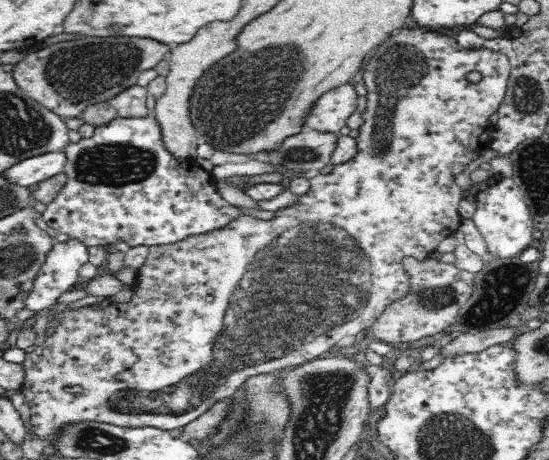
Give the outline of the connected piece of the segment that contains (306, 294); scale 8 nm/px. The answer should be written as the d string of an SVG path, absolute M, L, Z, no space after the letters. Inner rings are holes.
M405 27L393 31L391 38L389 38L389 42L383 42L381 46L377 46L377 50L373 50L373 54L369 54L369 60L365 60L365 70L362 72L362 78L363 82L365 82L364 85L366 86L366 90L368 91L366 94L367 107L362 112L364 123L358 128L358 136L356 139L359 147L359 154L355 156L355 158L349 160L349 162L345 162L345 164L334 166L334 169L329 174L319 174L319 176L311 178L311 190L309 190L305 196L299 197L298 203L293 206L278 209L272 220L259 220L254 219L249 215L243 215L241 218L237 218L231 226L215 229L213 232L209 232L207 234L187 237L185 240L176 242L174 245L168 244L148 247L148 256L146 261L138 270L138 275L135 280L137 288L133 291L134 293L128 303L112 303L103 309L93 306L79 307L78 309L66 309L60 312L58 308L52 309L54 318L58 322L58 325L54 328L54 333L45 338L43 345L36 347L35 352L31 352L31 354L27 353L27 360L22 362L25 371L25 380L23 381L21 392L23 396L25 396L27 404L29 404L30 424L32 426L33 433L35 433L41 440L47 441L49 444L54 444L55 441L61 438L63 428L72 425L73 423L80 423L83 421L102 422L126 429L142 426L156 426L157 428L161 428L161 430L181 430L181 426L184 427L186 423L193 422L193 419L197 418L198 415L205 414L205 410L209 410L209 406L213 406L213 403L217 400L227 398L227 396L232 396L235 392L241 391L243 384L250 376L267 373L275 374L280 372L284 367L289 366L293 368L299 364L303 364L304 362L309 362L312 359L330 356L336 348L346 347L356 341L360 341L369 333L370 326L373 326L374 320L379 314L381 314L381 310L383 310L385 306L396 302L398 299L401 299L404 295L409 293L409 275L405 272L405 260L409 257L426 259L436 251L441 240L454 236L458 232L462 219L459 214L459 204L464 194L461 191L461 188L455 184L456 176L463 173L472 160L478 159L481 157L483 152L490 149L491 133L494 127L493 120L496 118L499 107L504 101L511 71L512 68L510 60L500 52L495 52L485 47L480 49L466 49L465 47L462 47L457 40L455 40L455 37L451 37L443 33L437 33L437 31L434 33L433 31L423 31L419 27L415 27L414 29ZM469 72L479 72L479 74L481 74L481 80L479 80L477 84L469 82L469 80L465 78Z

